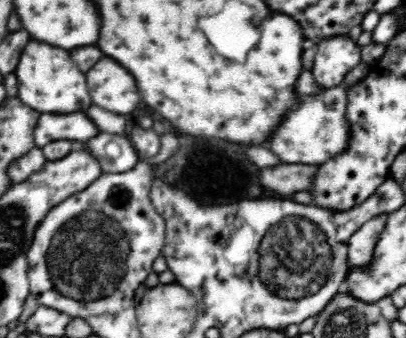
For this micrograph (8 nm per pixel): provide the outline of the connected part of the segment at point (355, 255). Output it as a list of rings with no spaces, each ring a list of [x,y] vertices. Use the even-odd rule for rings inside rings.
[[[381,213],[381,215],[373,217],[349,238],[348,263],[350,267],[365,265],[365,263],[371,261],[373,247],[375,247],[379,235],[386,226],[387,218],[387,213]]]

